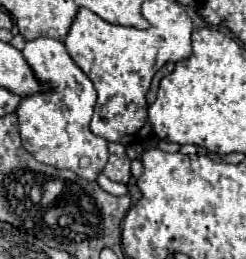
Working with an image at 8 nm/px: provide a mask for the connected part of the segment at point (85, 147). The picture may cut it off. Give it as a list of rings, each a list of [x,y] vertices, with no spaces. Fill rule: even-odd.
[[[39,37],[25,45],[23,57],[33,69],[37,81],[47,85],[47,91],[37,91],[21,99],[17,107],[19,117],[19,133],[23,147],[41,163],[71,169],[81,173],[83,179],[95,181],[107,163],[107,139],[101,139],[89,131],[89,116],[94,113],[97,93],[89,77],[73,63],[65,45],[51,37]],[[89,157],[89,167],[81,169],[79,159]]]

